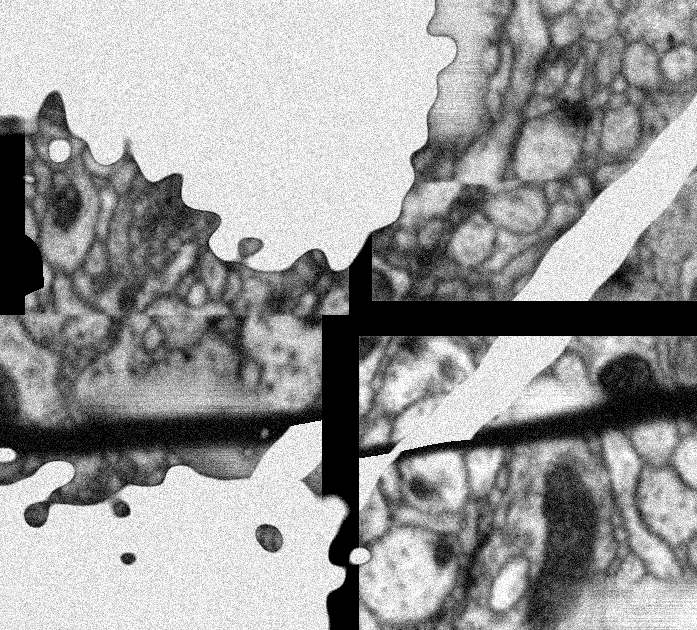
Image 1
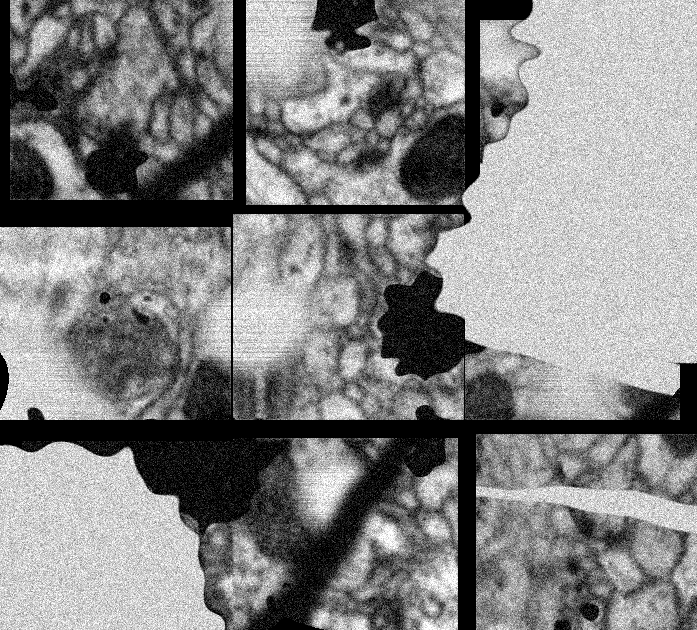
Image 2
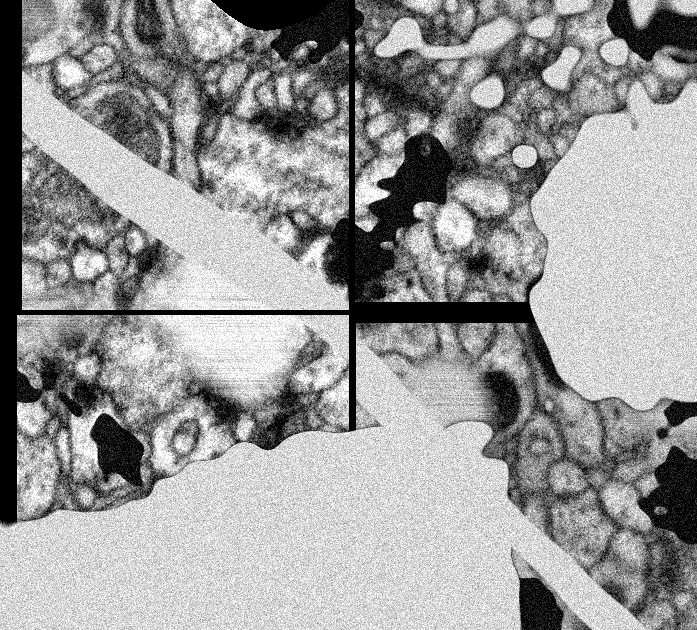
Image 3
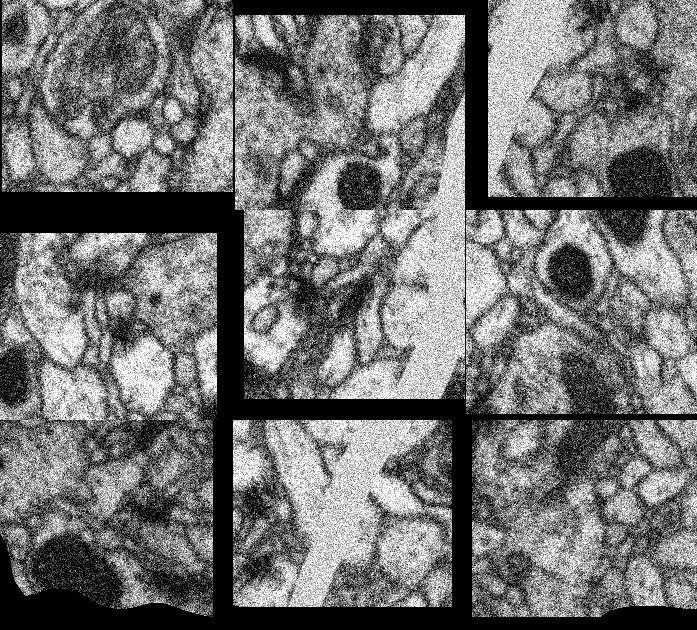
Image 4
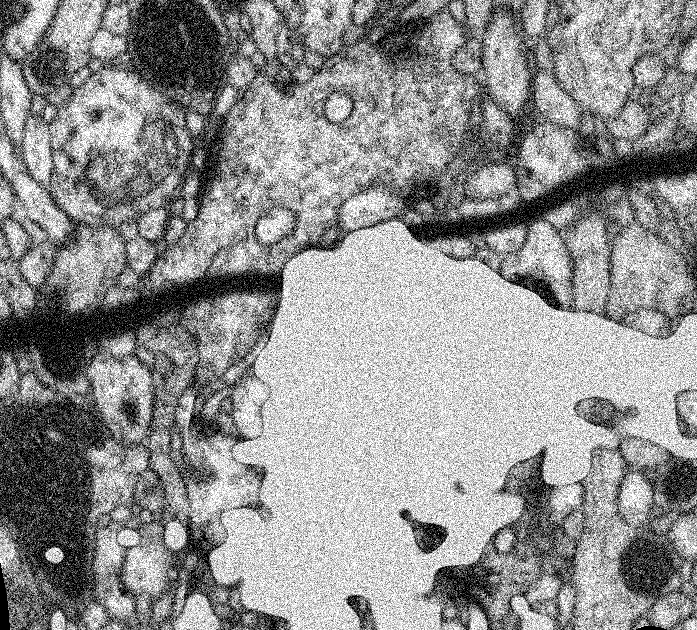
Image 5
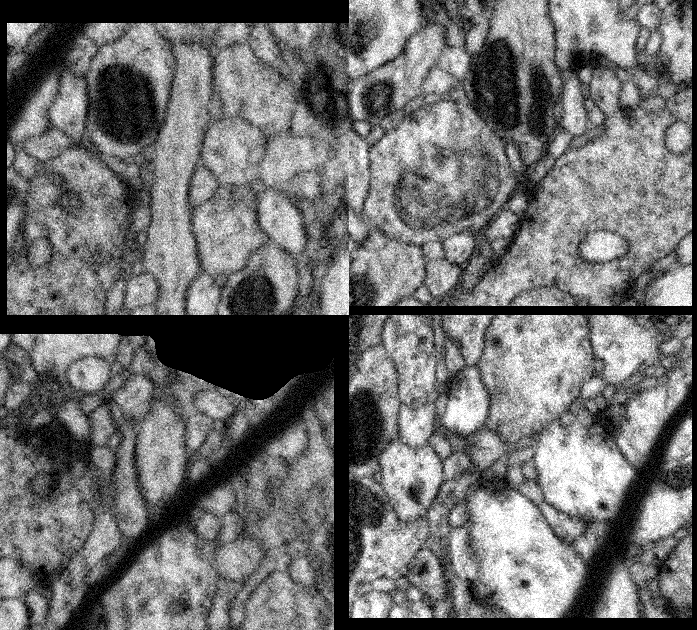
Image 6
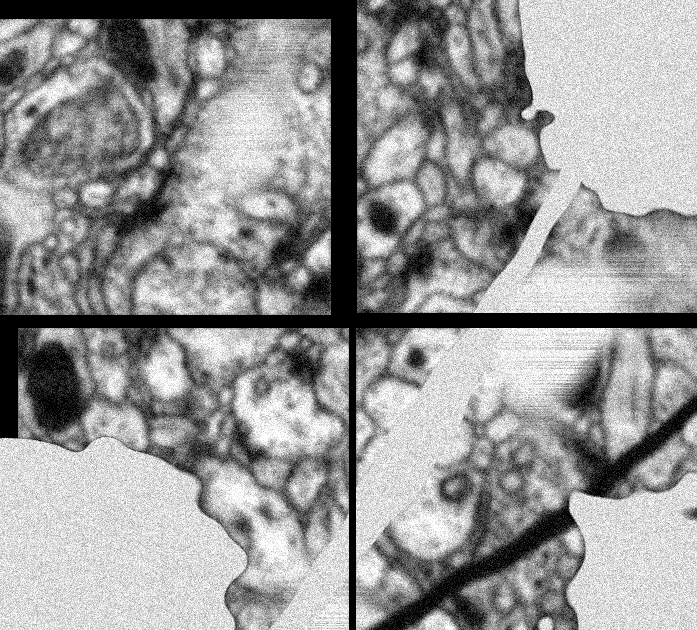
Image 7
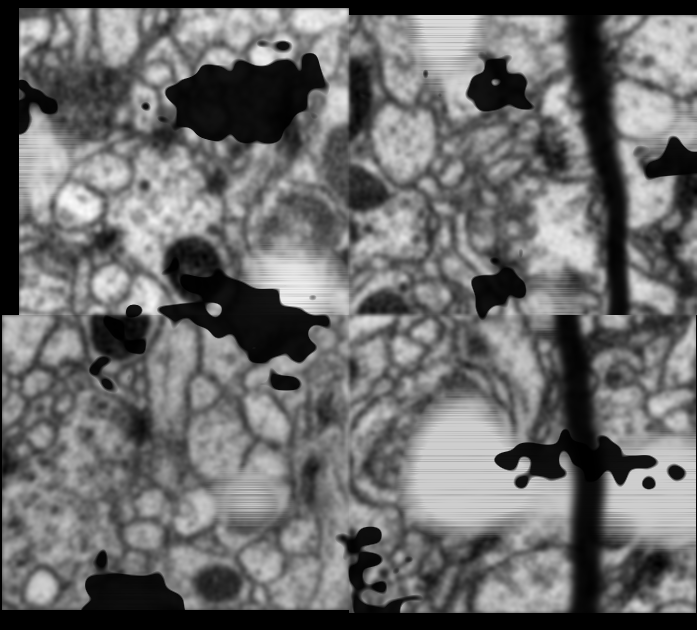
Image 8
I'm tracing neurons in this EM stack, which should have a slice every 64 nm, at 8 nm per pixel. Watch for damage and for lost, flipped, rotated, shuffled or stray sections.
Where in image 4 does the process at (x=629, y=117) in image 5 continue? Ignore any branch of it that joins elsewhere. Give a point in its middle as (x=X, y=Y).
(x=636, y=25)

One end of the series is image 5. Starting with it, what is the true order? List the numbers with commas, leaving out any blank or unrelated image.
5, 6, 7, 8, 3, 4, 1, 2

